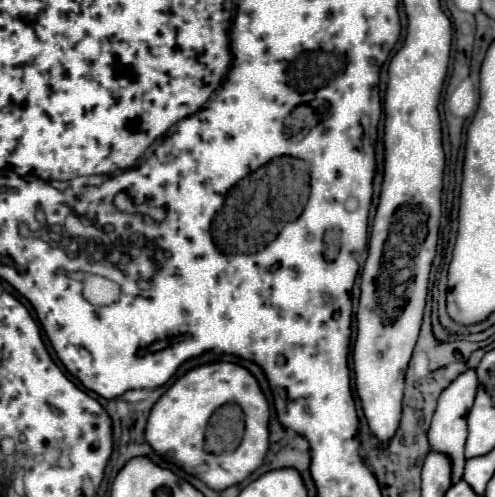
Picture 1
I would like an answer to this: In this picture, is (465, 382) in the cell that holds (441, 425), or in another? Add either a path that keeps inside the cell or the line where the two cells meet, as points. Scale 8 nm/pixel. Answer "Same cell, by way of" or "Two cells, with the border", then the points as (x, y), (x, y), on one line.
Same cell, by way of (454, 404)

